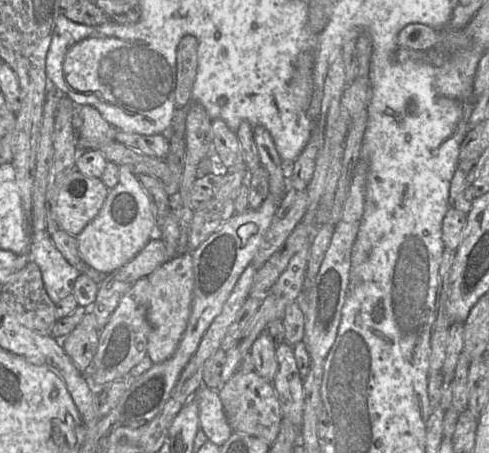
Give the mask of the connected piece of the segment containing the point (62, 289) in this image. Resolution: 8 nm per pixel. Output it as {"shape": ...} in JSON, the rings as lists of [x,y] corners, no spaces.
{"shape":[[[46,230],[33,232],[28,256],[29,261],[39,266],[45,290],[55,304],[73,294],[75,281],[81,273],[67,262]]]}

